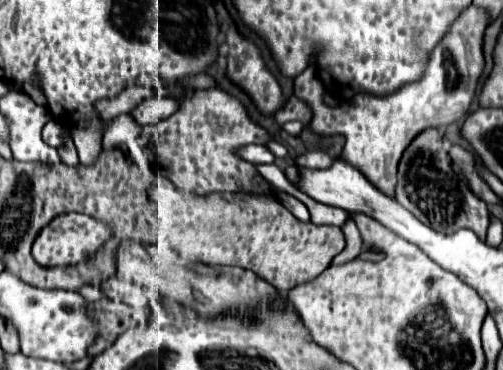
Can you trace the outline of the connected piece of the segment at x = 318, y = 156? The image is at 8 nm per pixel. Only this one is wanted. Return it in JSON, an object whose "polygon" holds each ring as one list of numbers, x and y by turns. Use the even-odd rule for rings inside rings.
{"polygon":[[320,150,306,151,303,156,297,158,297,164,304,168,326,169,332,165,333,159,325,152]]}

